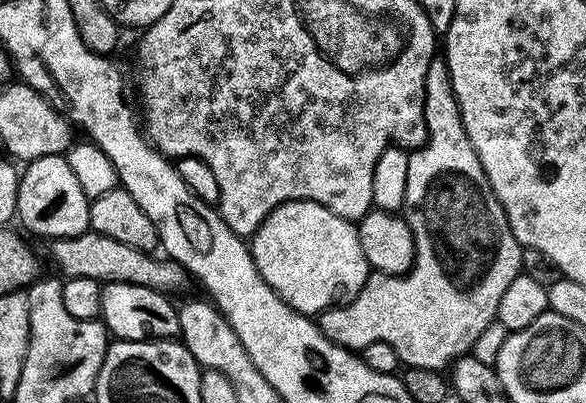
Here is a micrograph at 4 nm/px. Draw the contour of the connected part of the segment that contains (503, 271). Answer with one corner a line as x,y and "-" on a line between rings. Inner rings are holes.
435,58
432,62
432,66
428,70
424,114
426,116
426,129
428,130
430,138
426,141
426,145
423,148
410,152
408,194
406,195
406,207
404,209
405,215
410,222
410,228
414,232
414,241
418,247
418,257
414,263
414,269
412,269
407,276
389,276
383,272
374,272
368,278
364,290
360,290
360,294
355,300
350,301
350,303
345,306
332,308
329,312
322,313
320,317
320,327
322,333
324,333
331,342
339,344
342,348
348,348
355,354
360,354
365,348
372,346
372,342
388,342
388,346
392,346
392,350
396,350
396,354
407,369
423,368
424,370
445,373
447,369
455,365
459,359
462,357
469,357
471,353
473,353
474,347
484,332
489,330
497,321
500,301
504,298
504,293
507,292
508,286
512,286
512,282
516,282
518,276
523,275
522,254
524,249
522,245
518,243
517,238
512,234
512,226
508,222
504,206
499,202
496,198
496,194
492,190
488,174
484,170
484,166
480,162
480,158
476,154
476,150
468,138
468,130
464,130
460,102
452,90
452,78
450,77
450,71
448,70
445,59

